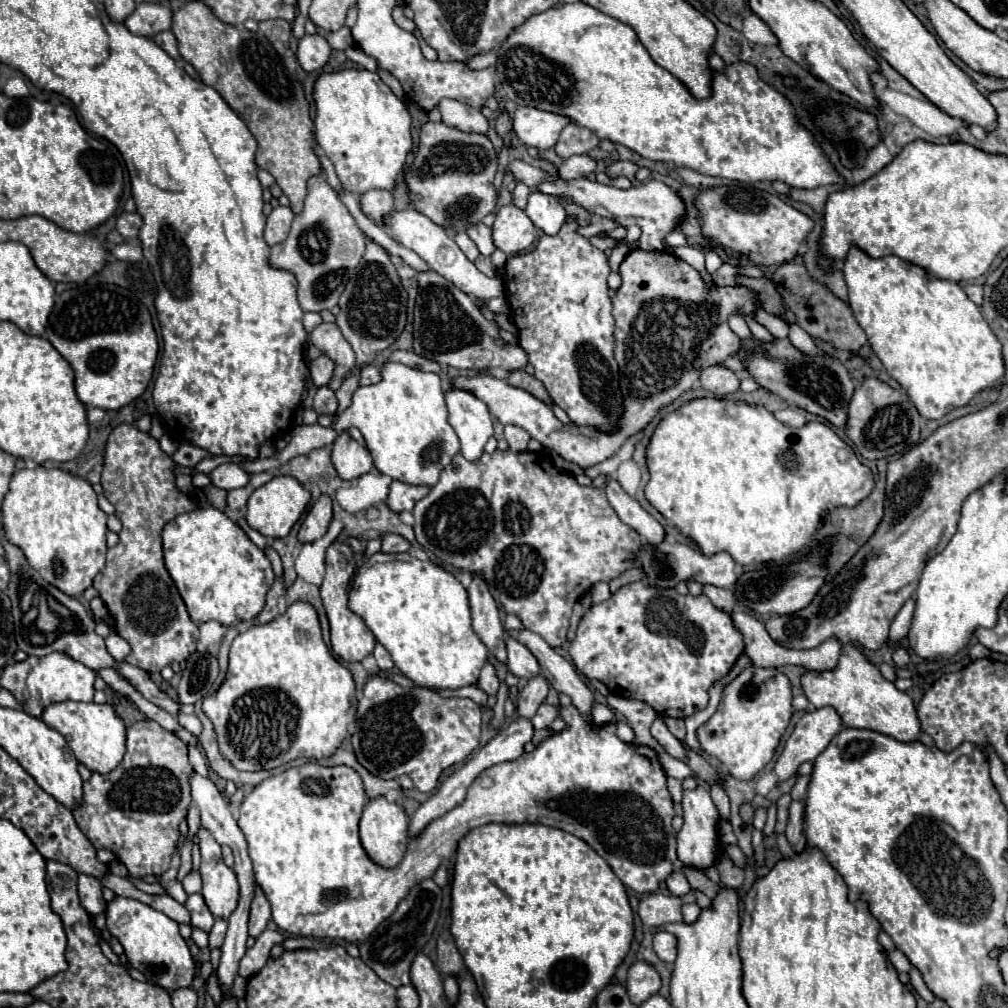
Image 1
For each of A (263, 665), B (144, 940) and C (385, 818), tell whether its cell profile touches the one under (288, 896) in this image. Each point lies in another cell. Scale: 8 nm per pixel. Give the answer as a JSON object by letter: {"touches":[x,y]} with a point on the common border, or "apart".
{"A":{"touches":[313,760]},"B":"apart","C":{"touches":[366,851]}}

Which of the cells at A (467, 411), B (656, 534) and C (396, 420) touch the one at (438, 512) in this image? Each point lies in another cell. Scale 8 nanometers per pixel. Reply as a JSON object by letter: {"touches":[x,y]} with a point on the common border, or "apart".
{"A":{"touches":[471,460]},"B":{"touches":[620,518]},"C":{"touches":[443,468]}}

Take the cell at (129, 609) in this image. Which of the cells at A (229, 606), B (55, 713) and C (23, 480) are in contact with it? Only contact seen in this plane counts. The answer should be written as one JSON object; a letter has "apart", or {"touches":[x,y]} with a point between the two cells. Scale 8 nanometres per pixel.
{"A":{"touches":[168,569]},"B":"apart","C":{"touches":[101,568]}}

